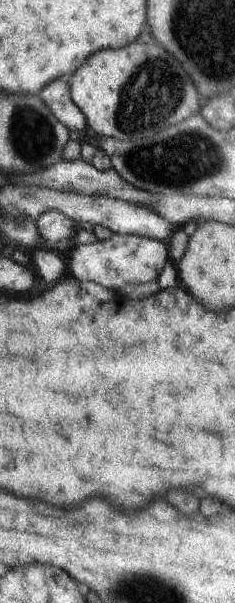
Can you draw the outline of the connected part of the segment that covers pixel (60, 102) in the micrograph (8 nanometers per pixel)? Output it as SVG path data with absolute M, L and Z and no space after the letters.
M66 77L52 81L48 87L44 87L40 91L39 96L70 131L77 131L78 133L86 131L88 133L86 118L71 98L69 80Z

